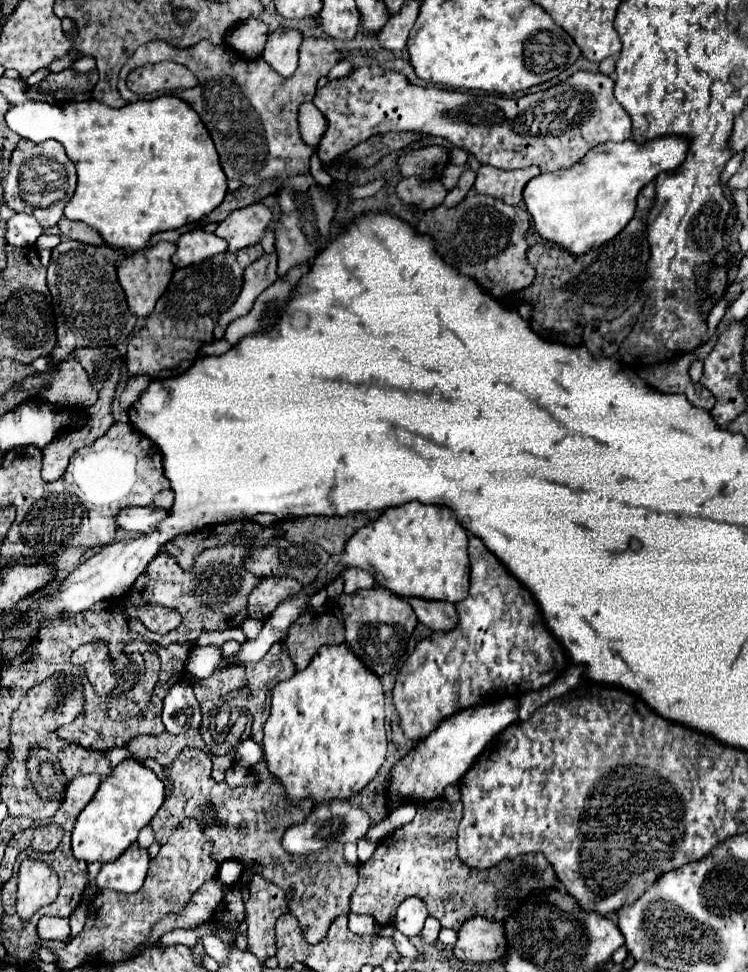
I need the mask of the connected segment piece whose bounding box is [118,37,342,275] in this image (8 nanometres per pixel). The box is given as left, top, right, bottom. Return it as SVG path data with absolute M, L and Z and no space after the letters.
M306 37L306 43L300 45L300 61L296 73L290 79L284 79L262 57L248 61L226 45L216 47L210 41L200 41L194 47L180 49L166 41L150 41L138 47L120 71L118 89L128 103L142 99L126 87L126 75L138 65L174 61L182 63L198 77L200 83L194 89L176 89L170 91L170 95L176 95L182 101L190 103L192 109L200 115L202 123L214 139L226 177L238 179L244 185L252 187L258 187L264 181L274 181L278 185L276 197L282 211L280 219L274 223L278 275L288 273L288 269L294 265L312 261L316 253L328 245L328 227L338 207L338 201L334 197L336 191L324 189L312 179L308 163L316 153L316 147L310 147L302 141L294 115L304 101L314 99L318 79L326 75L340 59L342 55L332 39Z

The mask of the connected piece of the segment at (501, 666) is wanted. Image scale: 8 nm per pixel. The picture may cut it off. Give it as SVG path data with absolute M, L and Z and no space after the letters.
M470 537L468 555L470 595L456 603L460 623L448 633L432 633L420 641L394 685L394 707L408 739L428 737L446 717L472 705L538 691L568 667L566 653L548 633L530 591L506 571L478 537Z

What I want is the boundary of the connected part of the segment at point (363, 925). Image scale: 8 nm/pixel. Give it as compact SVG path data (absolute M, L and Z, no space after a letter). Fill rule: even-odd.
M350 913L348 929L356 935L374 933L374 919L368 917L368 915L356 915L356 913Z

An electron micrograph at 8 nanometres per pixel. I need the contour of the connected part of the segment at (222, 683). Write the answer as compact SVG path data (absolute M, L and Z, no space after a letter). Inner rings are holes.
M228 667L216 671L212 677L194 683L194 695L200 703L202 713L210 713L222 697L226 697L232 691L240 691L246 687L246 673L242 667Z

